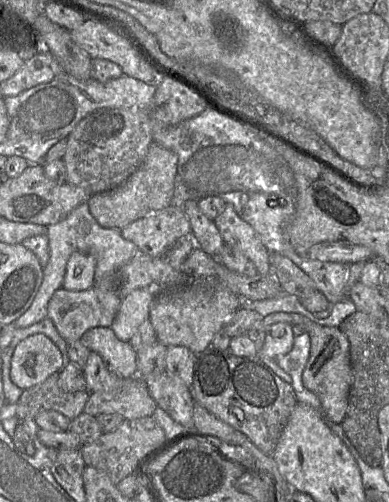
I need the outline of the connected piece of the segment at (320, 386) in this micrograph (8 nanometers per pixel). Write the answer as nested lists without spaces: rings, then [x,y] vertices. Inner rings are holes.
[[[272,313],[256,322],[246,333],[255,341],[261,332],[268,326],[285,322],[292,326],[302,326],[310,335],[310,357],[303,371],[302,381],[304,386],[317,395],[321,402],[322,414],[336,424],[342,424],[347,408],[350,389],[353,383],[351,368],[350,343],[348,338],[338,327],[324,327],[310,321],[297,313]]]

